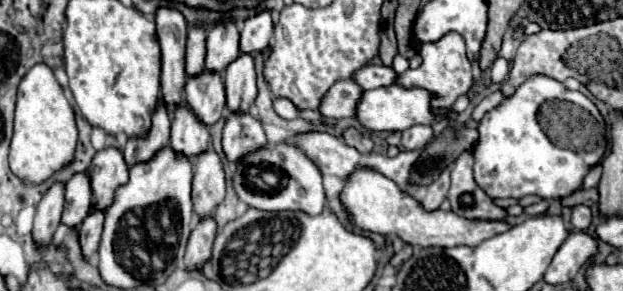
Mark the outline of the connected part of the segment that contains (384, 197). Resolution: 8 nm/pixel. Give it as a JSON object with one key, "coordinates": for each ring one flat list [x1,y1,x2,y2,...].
{"coordinates":[[357,170,357,174,353,174,349,182,345,182,345,188,341,190,341,202,345,204,351,222,361,230,393,234,411,246,477,246,477,242,509,230,509,226,503,222,465,220,453,212,443,210,437,210,437,214,425,214,425,210,417,206,417,200,411,194,401,194,399,186,393,180,373,170]]}

